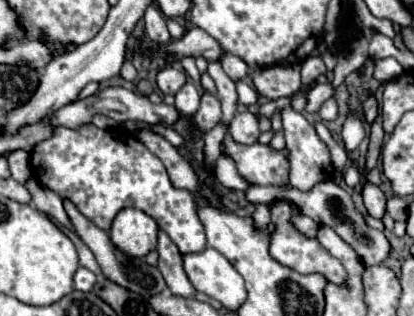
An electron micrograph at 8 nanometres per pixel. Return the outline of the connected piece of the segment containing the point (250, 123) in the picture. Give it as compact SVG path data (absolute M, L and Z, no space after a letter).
M243 112L243 114L235 114L235 118L231 120L229 126L229 136L239 142L239 144L255 144L259 138L259 126L257 126L257 118L251 112Z

